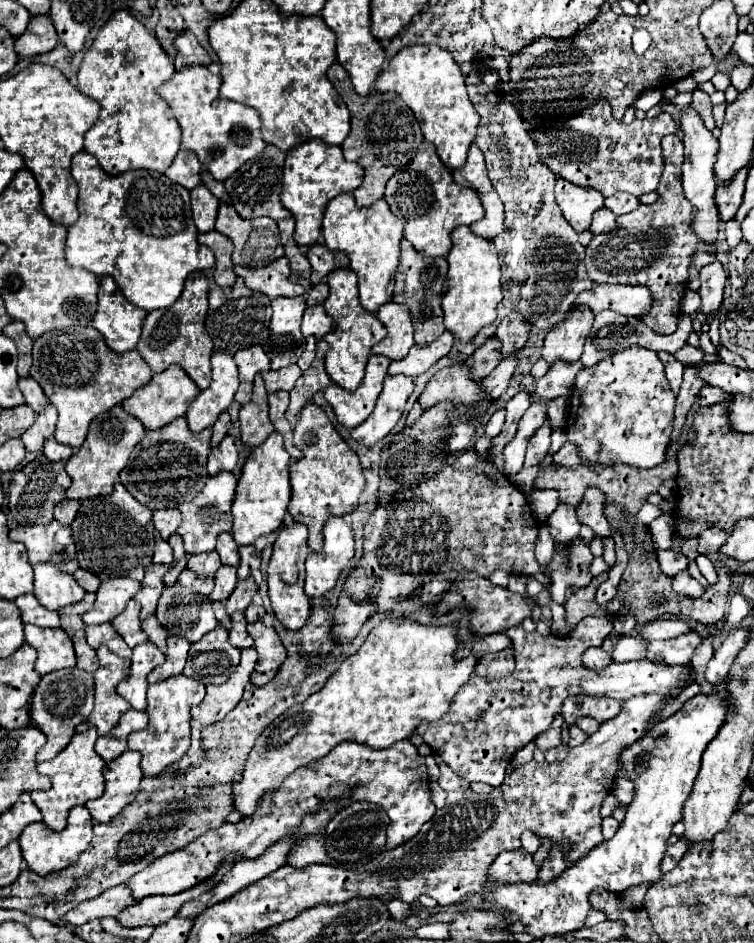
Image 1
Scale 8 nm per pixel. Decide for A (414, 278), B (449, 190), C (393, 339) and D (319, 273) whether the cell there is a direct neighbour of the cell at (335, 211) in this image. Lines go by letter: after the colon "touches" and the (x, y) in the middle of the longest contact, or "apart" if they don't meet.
A: touches (395, 270)
B: touches (395, 215)
C: touches (382, 305)
D: touches (330, 249)

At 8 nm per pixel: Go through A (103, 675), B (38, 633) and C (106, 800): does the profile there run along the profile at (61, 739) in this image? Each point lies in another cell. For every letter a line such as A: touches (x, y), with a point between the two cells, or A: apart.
A: touches (93, 696)
B: touches (58, 669)
C: apart

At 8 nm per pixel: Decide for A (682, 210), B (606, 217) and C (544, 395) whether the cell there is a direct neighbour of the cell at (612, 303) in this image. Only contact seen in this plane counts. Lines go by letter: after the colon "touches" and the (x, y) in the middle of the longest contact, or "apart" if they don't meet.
A: touches (632, 285)
B: apart
C: apart

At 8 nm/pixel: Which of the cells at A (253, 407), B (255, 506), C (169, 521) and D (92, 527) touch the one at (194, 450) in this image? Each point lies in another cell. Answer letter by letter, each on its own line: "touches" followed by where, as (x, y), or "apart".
A: apart
B: apart
C: touches (165, 508)
D: touches (134, 497)

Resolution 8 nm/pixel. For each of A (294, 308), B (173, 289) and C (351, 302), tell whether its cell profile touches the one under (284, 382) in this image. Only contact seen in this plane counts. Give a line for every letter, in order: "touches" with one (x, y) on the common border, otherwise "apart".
A: touches (283, 367)
B: apart
C: apart

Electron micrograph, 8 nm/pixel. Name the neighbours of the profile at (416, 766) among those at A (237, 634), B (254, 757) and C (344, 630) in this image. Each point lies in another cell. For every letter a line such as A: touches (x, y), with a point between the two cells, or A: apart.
A: apart
B: touches (318, 759)
C: apart

